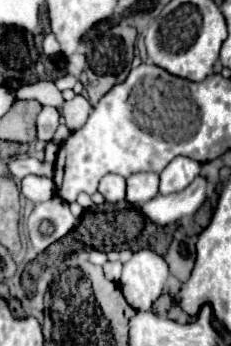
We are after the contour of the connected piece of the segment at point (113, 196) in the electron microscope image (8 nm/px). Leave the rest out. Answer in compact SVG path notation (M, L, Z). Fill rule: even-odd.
M107 175L99 185L99 193L109 203L119 203L125 199L125 179L121 175Z

